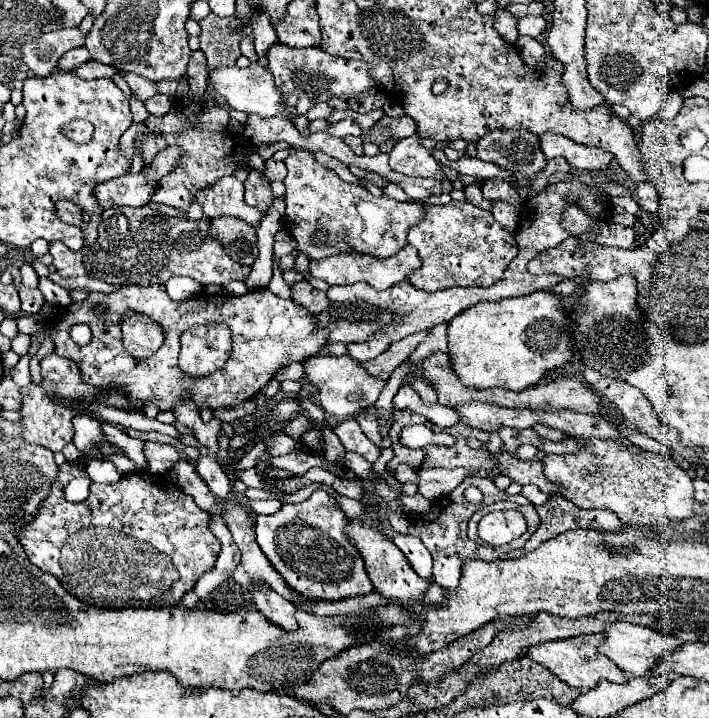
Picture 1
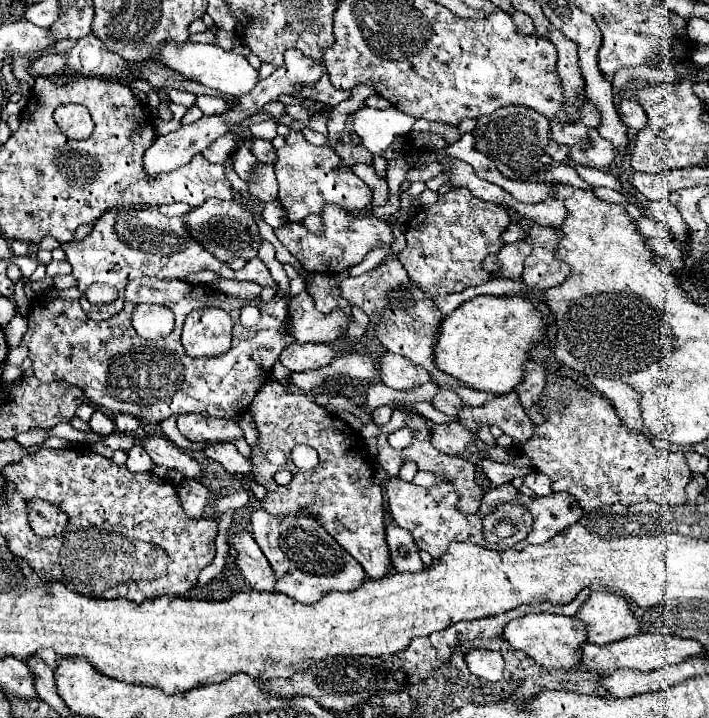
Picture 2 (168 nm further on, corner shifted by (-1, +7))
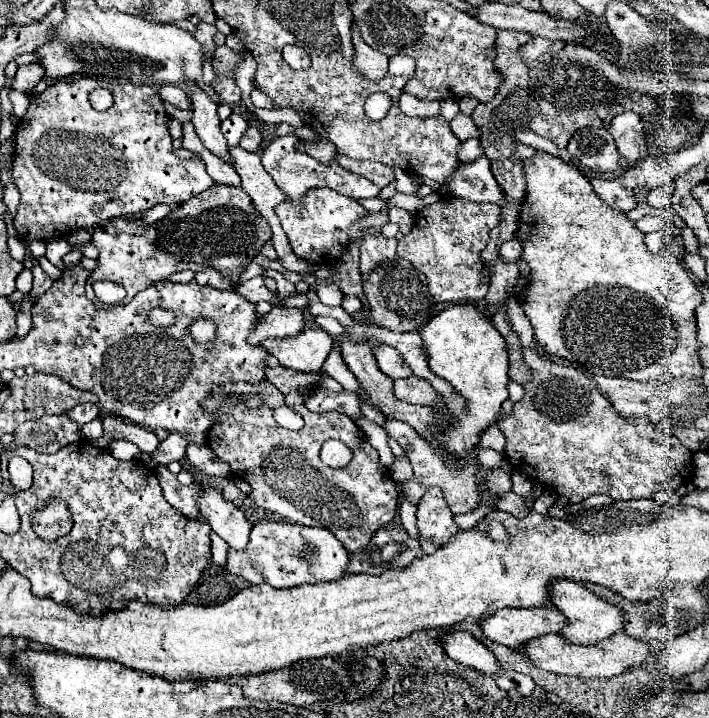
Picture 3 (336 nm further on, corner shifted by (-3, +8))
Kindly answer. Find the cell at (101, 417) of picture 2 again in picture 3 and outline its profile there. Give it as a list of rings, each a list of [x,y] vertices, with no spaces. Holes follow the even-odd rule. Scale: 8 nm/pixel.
[[[100,418],[84,424],[84,426],[82,426],[82,434],[84,434],[86,438],[92,438],[92,440],[100,438],[100,436],[102,436],[102,422],[100,422]]]

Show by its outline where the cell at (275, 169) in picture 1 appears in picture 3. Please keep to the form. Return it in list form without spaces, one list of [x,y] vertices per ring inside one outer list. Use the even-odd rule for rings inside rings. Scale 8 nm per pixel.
[[[248,126],[248,130],[240,138],[240,146],[244,150],[248,150],[248,152],[256,152],[256,148],[260,146],[260,142],[262,142],[262,136],[260,136],[260,132],[258,132],[256,126]]]

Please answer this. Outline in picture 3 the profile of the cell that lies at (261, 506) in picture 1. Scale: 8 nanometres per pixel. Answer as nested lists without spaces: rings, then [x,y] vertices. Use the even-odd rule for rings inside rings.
[[[158,468],[156,476],[160,480],[160,486],[164,490],[164,498],[176,508],[180,510],[186,518],[194,520],[196,516],[200,516],[198,508],[196,508],[196,500],[198,500],[198,488],[194,484],[190,486],[182,486],[176,476],[168,470],[168,468]]]

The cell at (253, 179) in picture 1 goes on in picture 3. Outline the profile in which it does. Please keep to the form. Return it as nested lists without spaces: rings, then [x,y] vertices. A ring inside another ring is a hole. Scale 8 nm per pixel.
[[[232,114],[228,120],[224,120],[222,122],[222,134],[224,134],[224,138],[228,140],[228,146],[236,146],[238,144],[238,140],[240,140],[240,136],[246,132],[246,128],[248,128],[248,122],[240,116],[240,114]]]

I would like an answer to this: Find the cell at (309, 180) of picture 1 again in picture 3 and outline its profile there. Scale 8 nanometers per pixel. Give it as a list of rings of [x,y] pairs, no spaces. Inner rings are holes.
[[[288,134],[288,136],[278,136],[274,138],[274,142],[264,150],[262,154],[262,164],[264,168],[268,170],[268,174],[274,178],[274,182],[282,188],[282,192],[286,196],[290,196],[290,200],[294,204],[298,204],[306,192],[310,188],[320,188],[320,186],[326,186],[326,188],[332,188],[344,196],[350,196],[354,200],[360,200],[360,198],[376,198],[380,194],[380,188],[376,188],[376,184],[372,184],[370,180],[366,180],[364,176],[358,176],[354,172],[348,172],[344,168],[340,168],[336,162],[334,164],[322,164],[318,160],[314,160],[312,156],[304,154],[304,152],[298,152],[296,150],[296,144],[298,144],[298,138],[294,134]]]

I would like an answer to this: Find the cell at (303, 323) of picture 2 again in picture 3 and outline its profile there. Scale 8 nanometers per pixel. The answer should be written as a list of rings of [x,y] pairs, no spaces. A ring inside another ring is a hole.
[[[274,306],[268,314],[260,316],[256,332],[248,336],[250,344],[260,344],[264,338],[286,338],[304,330],[304,314],[300,308]]]

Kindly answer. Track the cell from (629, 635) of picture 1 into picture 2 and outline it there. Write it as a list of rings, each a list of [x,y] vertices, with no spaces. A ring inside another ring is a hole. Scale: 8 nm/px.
[[[592,593],[578,611],[578,619],[588,625],[588,641],[608,645],[642,633],[638,619],[620,595]]]

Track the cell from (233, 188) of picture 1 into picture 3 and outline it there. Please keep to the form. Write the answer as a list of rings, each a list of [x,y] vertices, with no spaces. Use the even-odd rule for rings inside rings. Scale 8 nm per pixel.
[[[82,78],[72,84],[56,82],[42,94],[30,98],[28,112],[16,128],[12,174],[22,194],[18,212],[14,216],[14,228],[22,242],[58,240],[76,228],[92,230],[112,218],[138,216],[156,204],[182,204],[214,186],[214,180],[206,174],[202,160],[182,160],[176,156],[168,130],[170,114],[160,98],[160,88],[162,86],[110,84]],[[96,86],[110,90],[114,98],[112,106],[104,112],[94,110],[88,100],[88,94]]]

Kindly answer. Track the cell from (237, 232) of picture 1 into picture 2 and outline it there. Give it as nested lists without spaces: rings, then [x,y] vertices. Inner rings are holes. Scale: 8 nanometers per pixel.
[[[208,199],[204,205],[196,207],[190,211],[186,217],[186,225],[190,227],[190,235],[210,249],[220,261],[228,261],[232,257],[242,257],[242,259],[254,259],[260,249],[260,233],[254,217],[248,213],[248,209],[238,203],[238,201],[218,201],[218,199]]]

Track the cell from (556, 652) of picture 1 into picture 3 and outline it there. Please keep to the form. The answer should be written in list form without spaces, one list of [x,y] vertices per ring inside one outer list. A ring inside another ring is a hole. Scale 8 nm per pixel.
[[[552,606],[502,608],[500,612],[480,622],[480,628],[488,640],[494,640],[514,650],[530,638],[560,632],[560,628],[564,626],[566,618]]]

